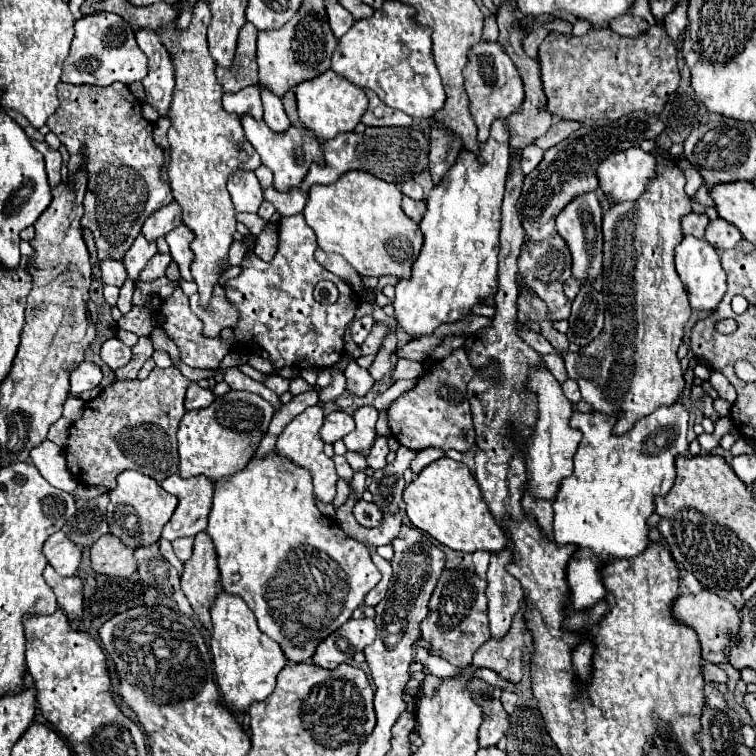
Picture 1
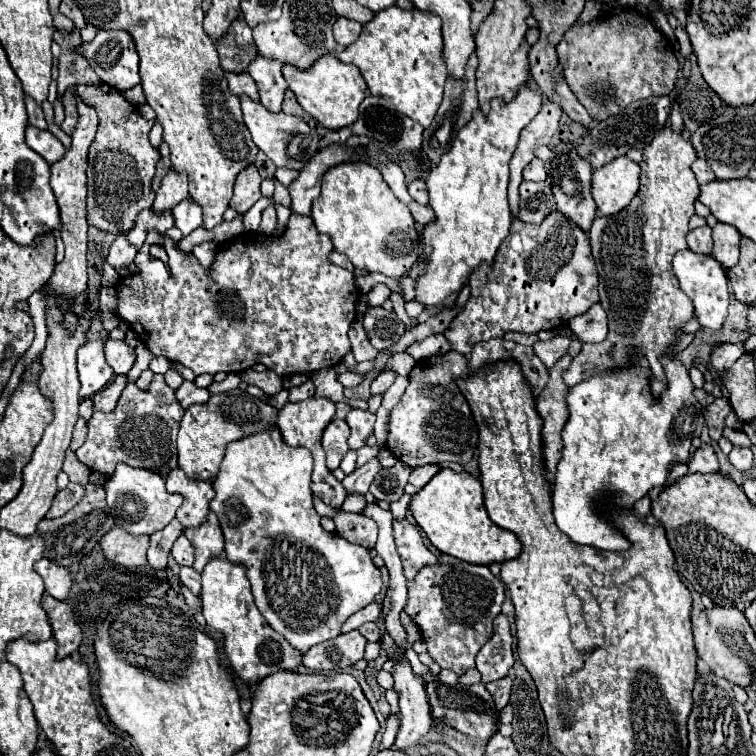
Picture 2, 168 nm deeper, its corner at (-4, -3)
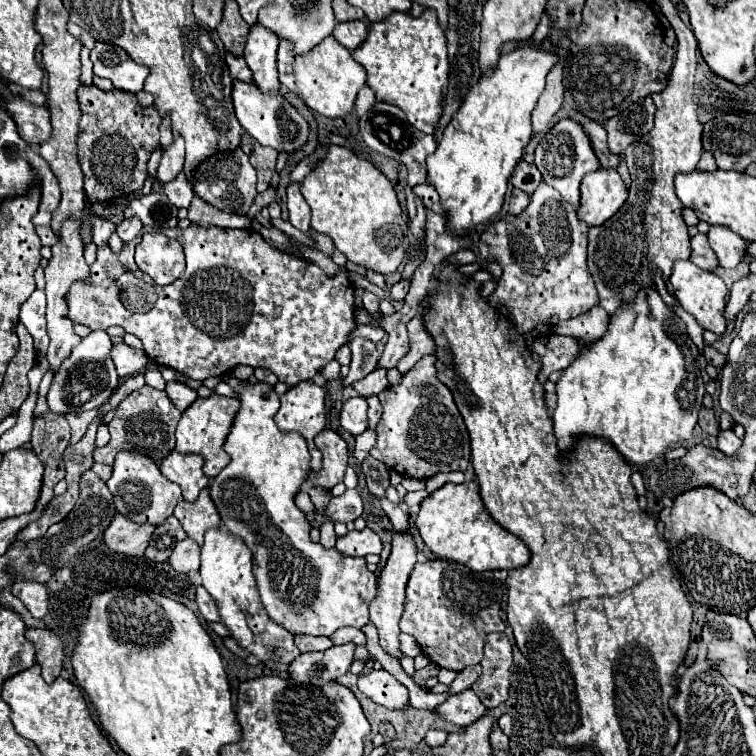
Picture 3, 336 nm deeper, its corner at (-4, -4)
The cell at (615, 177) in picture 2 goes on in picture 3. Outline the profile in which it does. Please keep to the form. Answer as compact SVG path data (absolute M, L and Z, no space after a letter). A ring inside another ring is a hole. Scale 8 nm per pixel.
M597 169L593 173L587 173L581 181L581 199L577 207L579 219L585 221L587 227L603 225L607 219L611 219L619 211L625 199L627 199L627 187L615 169Z

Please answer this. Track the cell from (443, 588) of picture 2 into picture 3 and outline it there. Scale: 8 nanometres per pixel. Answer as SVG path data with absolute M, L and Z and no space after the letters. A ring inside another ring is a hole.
M433 559L433 561L419 561L407 583L407 601L405 613L399 621L403 633L415 637L421 645L423 653L439 667L451 671L463 671L469 665L477 665L483 659L483 641L491 631L503 631L505 623L501 619L501 597L503 597L503 583L495 579L493 571L475 573L469 567L457 561Z

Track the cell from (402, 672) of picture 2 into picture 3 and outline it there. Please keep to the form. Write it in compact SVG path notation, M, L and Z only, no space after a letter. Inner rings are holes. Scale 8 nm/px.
M393 531L393 541L391 541L391 555L385 563L385 567L379 571L377 575L377 597L371 601L369 605L369 619L371 623L375 623L375 627L379 629L379 643L381 647L401 659L403 655L399 653L399 619L401 619L401 613L403 613L403 605L405 605L405 587L407 587L407 579L413 571L413 565L417 563L417 547L415 547L415 541L409 533L395 533Z

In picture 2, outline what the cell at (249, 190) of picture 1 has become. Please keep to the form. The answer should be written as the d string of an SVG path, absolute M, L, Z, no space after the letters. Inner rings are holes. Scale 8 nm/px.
M249 166L235 180L231 208L237 210L239 214L245 214L259 198L261 198L261 176L255 166Z

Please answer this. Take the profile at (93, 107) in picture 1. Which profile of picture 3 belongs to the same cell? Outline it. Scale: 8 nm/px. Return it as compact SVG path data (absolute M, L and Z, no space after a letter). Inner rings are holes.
M81 85L77 89L77 101L81 109L79 119L79 165L85 175L85 193L91 203L111 199L115 195L135 193L147 179L147 161L159 145L159 123L157 109L141 107L135 93L111 89L101 91L95 85Z

